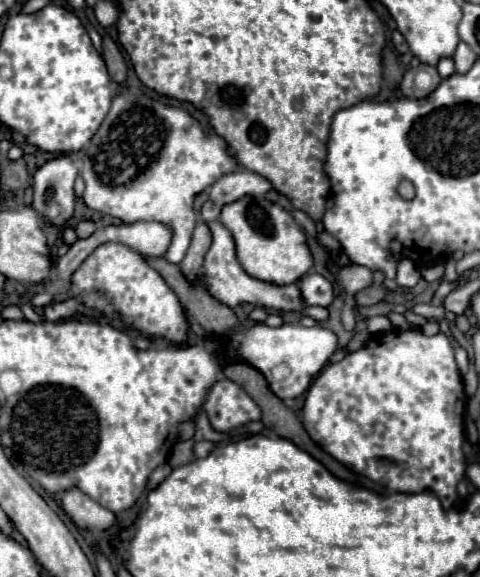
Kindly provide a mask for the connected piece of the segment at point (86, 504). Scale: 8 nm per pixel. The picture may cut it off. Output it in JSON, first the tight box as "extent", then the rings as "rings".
{"extent":[60,489,114,529],"rings":[[[68,489],[60,493],[60,501],[64,511],[86,529],[108,529],[114,523],[114,513],[98,505],[94,499],[90,499],[80,489]]]}

